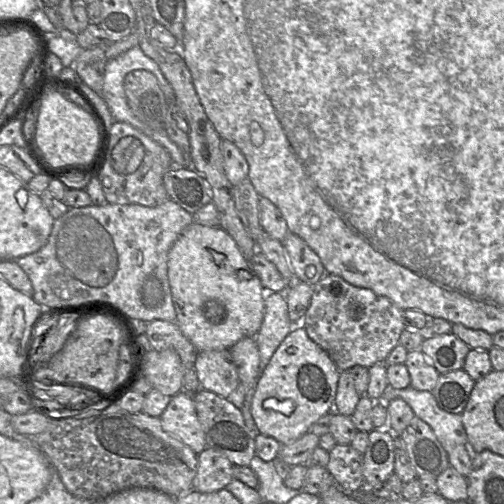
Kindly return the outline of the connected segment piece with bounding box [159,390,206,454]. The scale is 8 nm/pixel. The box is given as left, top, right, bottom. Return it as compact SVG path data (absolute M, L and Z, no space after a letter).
M180 391L170 398L159 417L164 431L189 446L196 454L206 448L206 439L198 420L193 395Z

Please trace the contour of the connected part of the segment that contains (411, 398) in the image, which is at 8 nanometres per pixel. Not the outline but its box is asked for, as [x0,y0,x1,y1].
[381,385,468,453]

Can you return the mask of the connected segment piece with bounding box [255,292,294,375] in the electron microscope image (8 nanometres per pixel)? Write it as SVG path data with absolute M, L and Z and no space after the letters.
M267 292L262 326L255 335L260 355L260 375L273 354L294 328L290 320L288 304L284 293Z

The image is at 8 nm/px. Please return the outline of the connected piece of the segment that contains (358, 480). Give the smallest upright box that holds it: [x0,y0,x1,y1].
[326,444,367,495]

